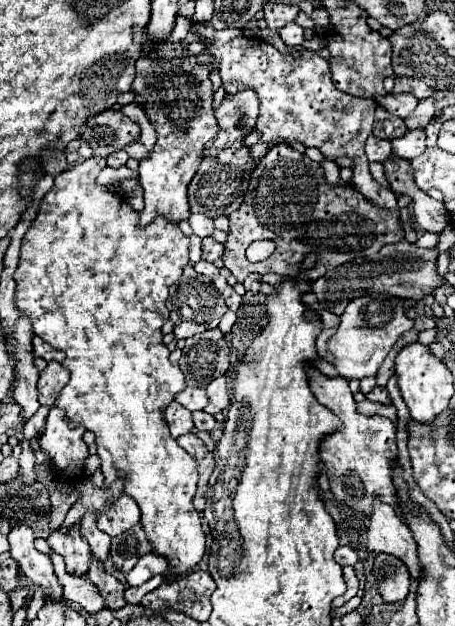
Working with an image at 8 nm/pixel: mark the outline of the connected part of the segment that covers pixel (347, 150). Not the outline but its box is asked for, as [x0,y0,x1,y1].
[191,24,397,208]

